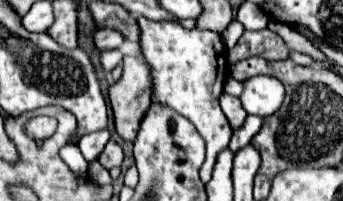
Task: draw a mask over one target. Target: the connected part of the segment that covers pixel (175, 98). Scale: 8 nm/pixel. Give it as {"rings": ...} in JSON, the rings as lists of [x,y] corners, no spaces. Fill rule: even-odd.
{"rings":[[[144,16],[138,18],[138,24],[140,48],[152,68],[156,100],[188,118],[206,142],[206,160],[200,168],[200,178],[206,184],[212,176],[218,152],[228,146],[232,136],[232,128],[228,126],[228,120],[218,104],[218,96],[224,90],[224,80],[228,78],[228,60],[222,36],[210,30],[186,30],[176,22],[154,22]]]}

